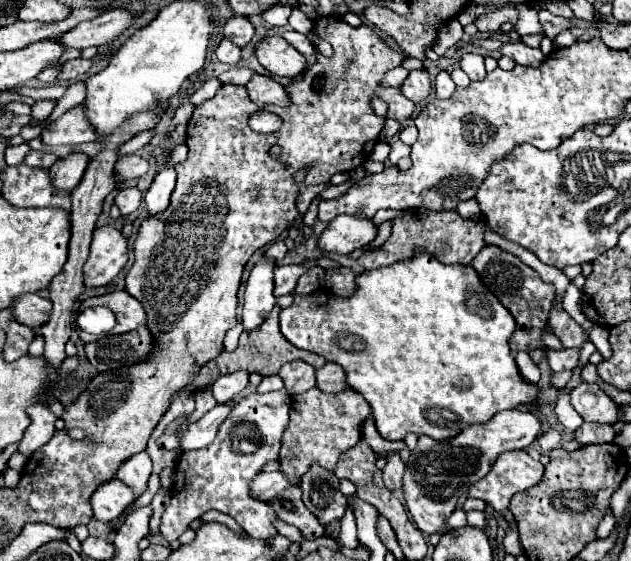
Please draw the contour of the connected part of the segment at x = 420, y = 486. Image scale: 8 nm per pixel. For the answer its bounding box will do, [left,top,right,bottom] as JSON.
[404,410,544,536]

